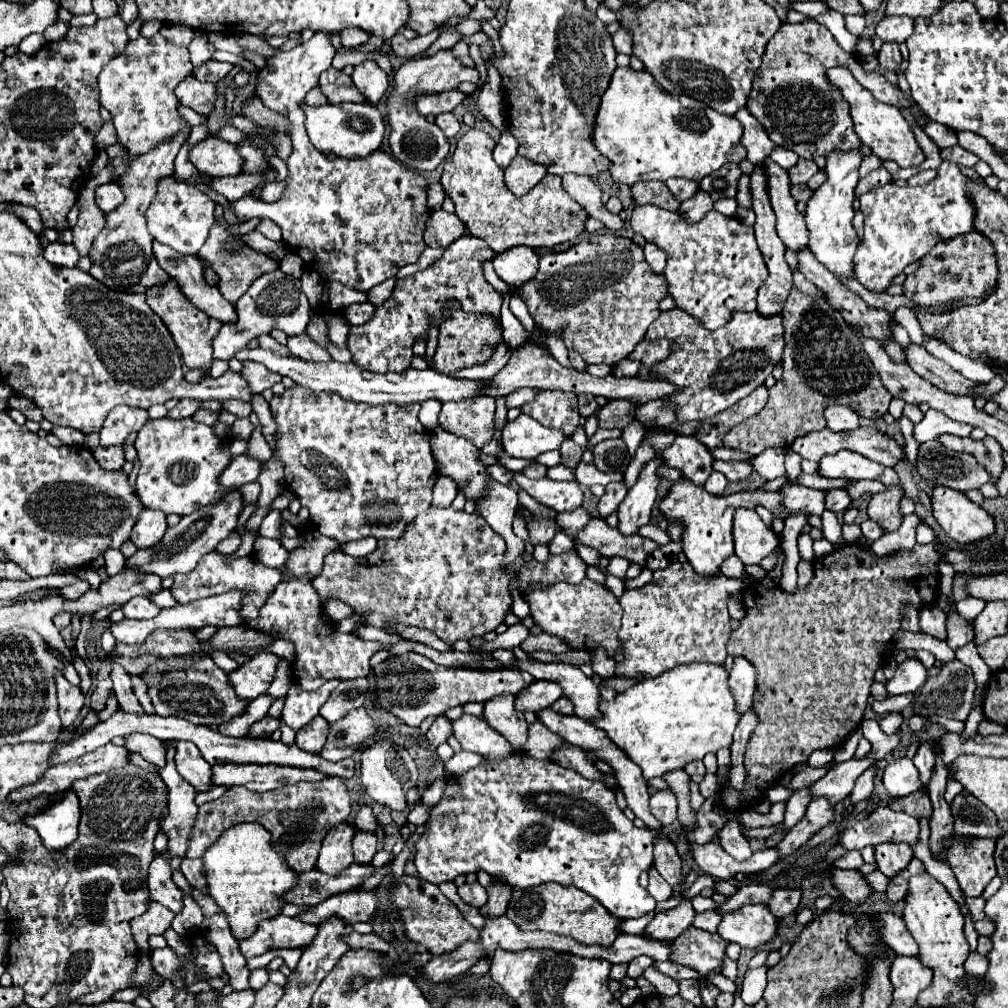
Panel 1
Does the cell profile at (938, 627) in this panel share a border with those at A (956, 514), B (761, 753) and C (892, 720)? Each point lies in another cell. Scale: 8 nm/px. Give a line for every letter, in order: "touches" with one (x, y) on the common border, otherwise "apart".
A: apart
B: touches (926, 606)
C: apart

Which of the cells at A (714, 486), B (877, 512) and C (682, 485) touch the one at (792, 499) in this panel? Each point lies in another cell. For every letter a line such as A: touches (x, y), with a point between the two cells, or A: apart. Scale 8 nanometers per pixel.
A: apart
B: apart
C: touches (783, 499)

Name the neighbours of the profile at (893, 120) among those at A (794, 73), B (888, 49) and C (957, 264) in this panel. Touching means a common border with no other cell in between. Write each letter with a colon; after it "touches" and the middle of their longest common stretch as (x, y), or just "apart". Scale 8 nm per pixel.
A: touches (848, 102)
B: apart
C: apart

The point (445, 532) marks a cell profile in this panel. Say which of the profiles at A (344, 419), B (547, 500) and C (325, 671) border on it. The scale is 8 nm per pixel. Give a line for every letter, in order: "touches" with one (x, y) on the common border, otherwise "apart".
A: touches (405, 527)
B: apart
C: touches (311, 583)

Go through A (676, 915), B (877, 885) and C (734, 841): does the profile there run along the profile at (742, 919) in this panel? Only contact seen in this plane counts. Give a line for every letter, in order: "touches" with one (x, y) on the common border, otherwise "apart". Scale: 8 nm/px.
A: apart
B: apart
C: apart

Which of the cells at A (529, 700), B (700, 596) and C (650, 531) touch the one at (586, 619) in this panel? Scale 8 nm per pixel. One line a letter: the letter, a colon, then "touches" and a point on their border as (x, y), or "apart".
A: apart
B: touches (620, 625)
C: apart

